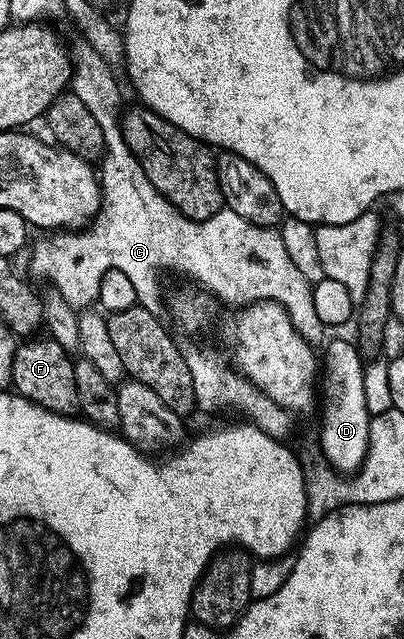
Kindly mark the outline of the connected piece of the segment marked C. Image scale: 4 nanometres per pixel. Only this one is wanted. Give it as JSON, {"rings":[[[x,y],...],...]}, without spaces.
{"rings":[[[79,42],[76,48],[69,52],[71,63],[70,91],[74,92],[85,106],[89,106],[89,114],[97,118],[97,126],[101,126],[101,134],[105,134],[105,146],[101,161],[101,187],[103,189],[103,203],[99,205],[99,214],[90,225],[82,230],[63,230],[52,240],[43,240],[36,246],[31,256],[31,270],[39,278],[45,277],[53,283],[61,298],[69,302],[69,306],[76,310],[90,309],[98,298],[98,288],[101,286],[102,276],[107,271],[121,270],[136,290],[138,303],[150,312],[158,313],[159,309],[159,272],[180,272],[191,280],[196,280],[198,287],[204,292],[210,292],[216,301],[224,305],[246,306],[257,304],[262,300],[277,302],[289,314],[293,326],[308,342],[315,342],[325,325],[317,318],[317,306],[313,306],[313,285],[305,276],[293,266],[288,251],[282,241],[282,234],[274,227],[262,228],[243,218],[228,208],[224,208],[215,215],[203,220],[186,220],[168,200],[149,182],[141,162],[127,145],[121,123],[121,109],[124,107],[123,96],[119,93],[119,84],[115,81],[112,65],[107,64],[93,46]]]}

